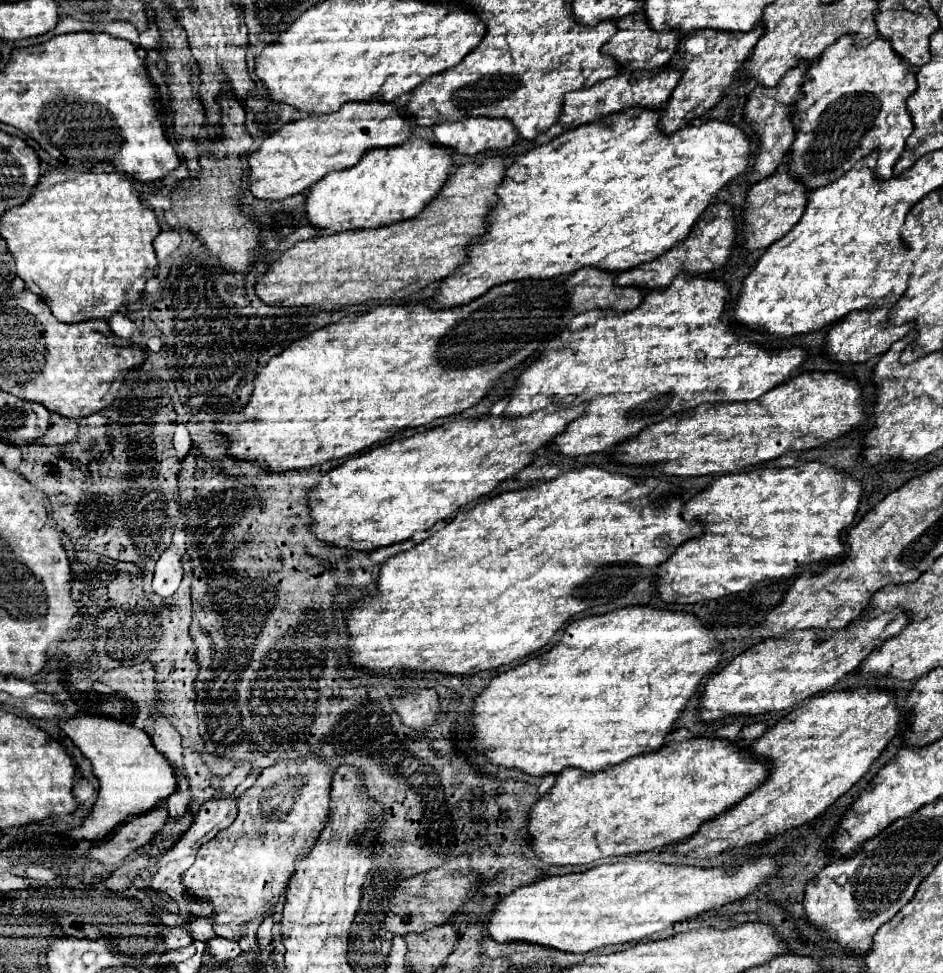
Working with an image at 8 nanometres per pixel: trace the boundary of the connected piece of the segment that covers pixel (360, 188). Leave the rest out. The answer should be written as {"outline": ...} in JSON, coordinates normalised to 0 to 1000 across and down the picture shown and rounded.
{"outline":[[[434,142],[419,152],[396,152],[385,158],[381,169],[368,175],[349,177],[326,201],[326,222],[336,234],[351,238],[402,234],[423,226],[440,224],[470,195],[478,171],[478,152],[457,148],[449,142]]]}

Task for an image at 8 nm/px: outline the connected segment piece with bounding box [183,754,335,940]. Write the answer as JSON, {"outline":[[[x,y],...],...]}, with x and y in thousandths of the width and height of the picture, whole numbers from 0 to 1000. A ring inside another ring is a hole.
{"outline":[[[330,775],[321,777],[315,783],[311,781],[294,781],[290,787],[281,789],[273,804],[256,816],[251,826],[251,841],[249,845],[234,853],[226,863],[217,865],[209,874],[209,882],[200,894],[194,896],[194,911],[198,913],[200,921],[224,925],[228,929],[228,960],[245,966],[253,966],[258,956],[256,952],[270,941],[281,937],[283,927],[294,927],[296,917],[306,909],[309,898],[313,896],[315,880],[323,878],[326,872],[334,867],[338,853],[347,847],[349,835],[349,814],[355,789],[349,787],[340,777]]]}

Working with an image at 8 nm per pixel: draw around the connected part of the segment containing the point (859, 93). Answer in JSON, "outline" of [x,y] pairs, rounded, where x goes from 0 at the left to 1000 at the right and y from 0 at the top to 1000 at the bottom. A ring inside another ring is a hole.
{"outline":[[[892,37],[854,76],[854,99],[843,107],[841,117],[845,142],[835,160],[839,179],[849,183],[858,195],[864,195],[879,189],[879,181],[892,181],[907,166],[932,154],[928,177],[932,183],[945,183],[962,140],[968,136],[968,121],[960,103],[970,90],[966,66],[941,41],[930,39],[922,47],[907,49],[902,37]]]}

